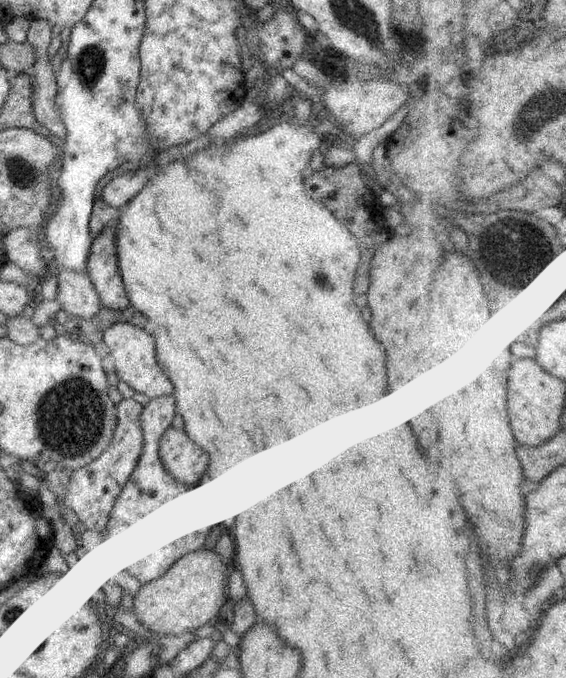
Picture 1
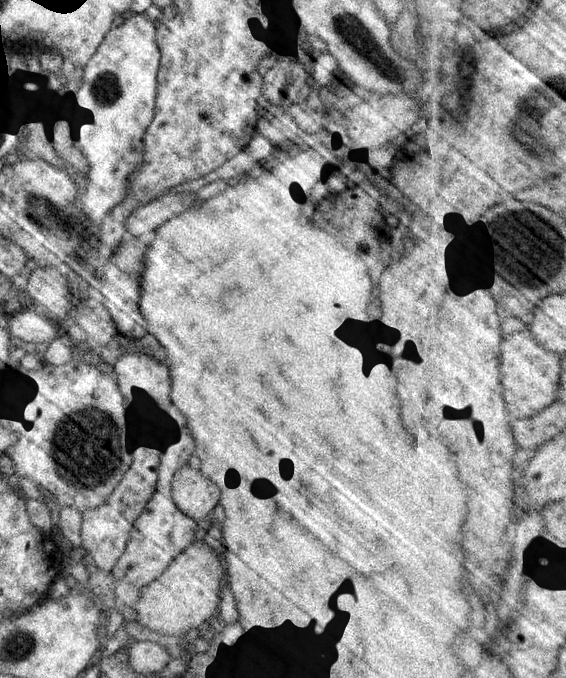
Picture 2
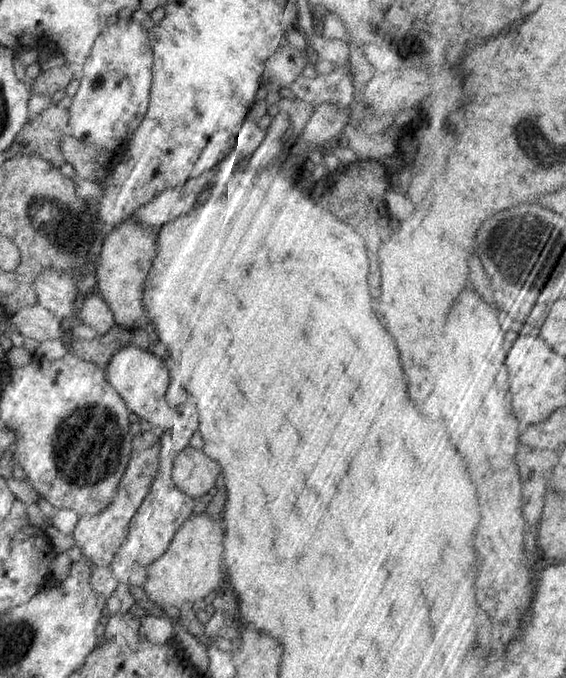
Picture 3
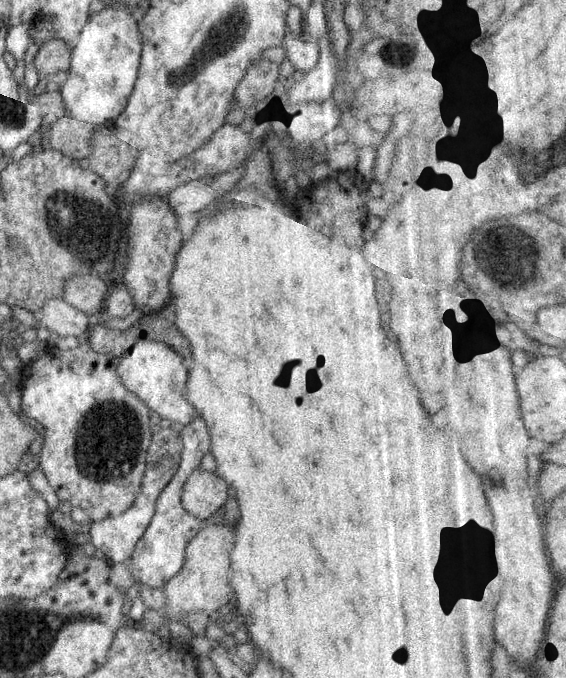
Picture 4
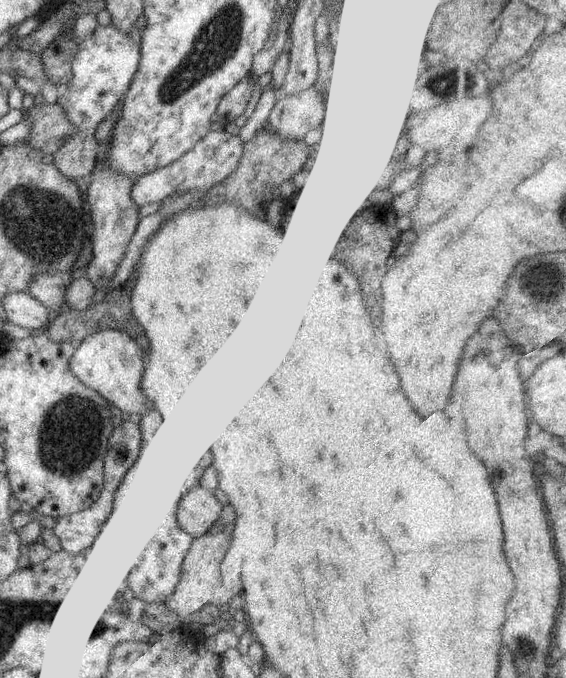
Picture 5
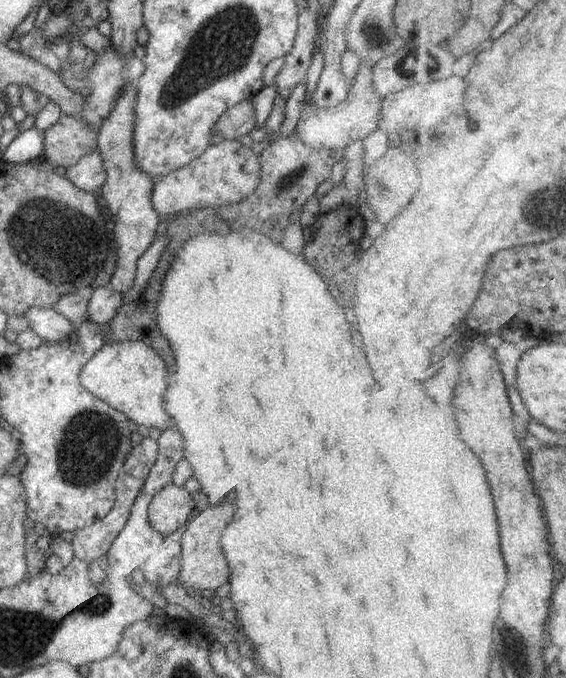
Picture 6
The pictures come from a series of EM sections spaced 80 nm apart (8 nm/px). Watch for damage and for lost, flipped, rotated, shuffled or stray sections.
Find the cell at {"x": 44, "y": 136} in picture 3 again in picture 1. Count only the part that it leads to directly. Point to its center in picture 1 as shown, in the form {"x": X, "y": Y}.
{"x": 16, "y": 110}

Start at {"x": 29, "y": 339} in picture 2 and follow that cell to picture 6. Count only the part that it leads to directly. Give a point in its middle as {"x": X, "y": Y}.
{"x": 51, "y": 328}

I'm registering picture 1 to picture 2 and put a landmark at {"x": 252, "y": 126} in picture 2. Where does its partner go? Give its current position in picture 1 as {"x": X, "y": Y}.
{"x": 238, "y": 93}

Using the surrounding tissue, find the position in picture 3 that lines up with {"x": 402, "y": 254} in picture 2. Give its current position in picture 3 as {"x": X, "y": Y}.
{"x": 404, "y": 228}

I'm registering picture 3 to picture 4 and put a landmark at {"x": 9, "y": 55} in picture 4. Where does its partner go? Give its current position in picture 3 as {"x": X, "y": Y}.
{"x": 21, "y": 72}

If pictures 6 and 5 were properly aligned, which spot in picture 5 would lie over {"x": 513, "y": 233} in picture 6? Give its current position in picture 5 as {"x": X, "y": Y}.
{"x": 550, "y": 247}

